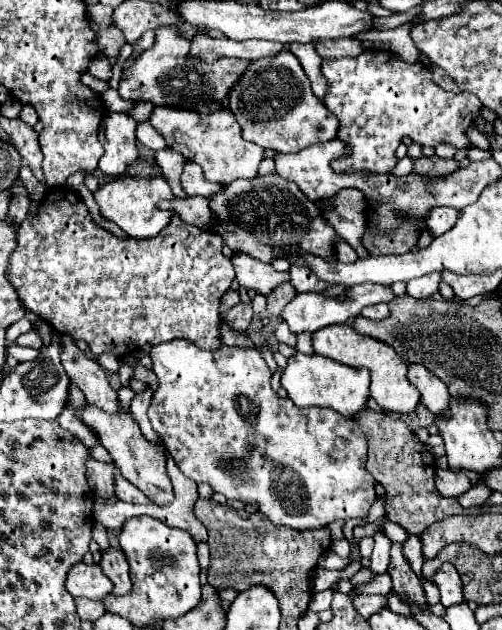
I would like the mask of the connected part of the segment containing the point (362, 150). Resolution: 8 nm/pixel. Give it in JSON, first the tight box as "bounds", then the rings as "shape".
{"bounds":[321,49,481,173],"shape":[[[369,49],[363,51],[359,57],[339,57],[339,59],[325,59],[321,65],[321,75],[327,81],[327,93],[321,99],[321,103],[339,119],[339,131],[337,139],[347,143],[349,155],[343,155],[335,161],[331,161],[333,173],[387,173],[397,165],[395,149],[399,147],[403,137],[409,137],[411,141],[423,145],[423,147],[435,147],[439,143],[449,143],[455,149],[469,149],[473,147],[467,129],[477,125],[477,119],[481,119],[481,101],[473,93],[449,93],[443,91],[435,81],[431,79],[431,71],[421,63],[407,63],[393,55],[387,49]]]}

